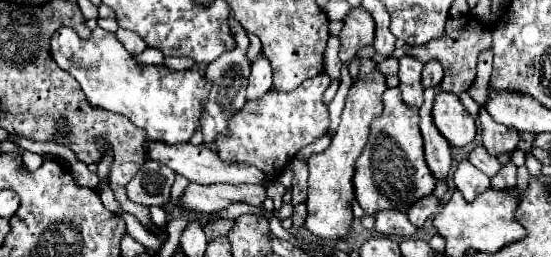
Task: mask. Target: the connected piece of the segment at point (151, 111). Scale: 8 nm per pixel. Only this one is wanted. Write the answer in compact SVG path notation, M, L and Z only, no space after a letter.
M61 27L51 37L51 55L55 63L69 71L81 85L89 105L127 117L135 127L143 129L149 141L167 145L187 143L201 127L201 115L207 103L209 85L195 71L171 71L165 65L143 65L117 41L115 33L95 27L89 39L71 35L71 29Z

